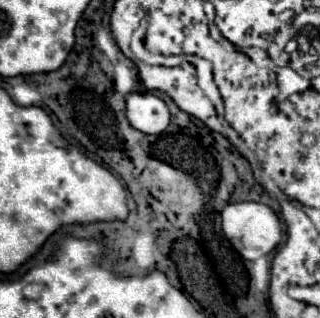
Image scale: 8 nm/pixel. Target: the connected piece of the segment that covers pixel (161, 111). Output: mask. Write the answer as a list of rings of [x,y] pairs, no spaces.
[[[133,92],[127,96],[127,118],[143,134],[161,134],[169,126],[167,104],[151,92]]]

